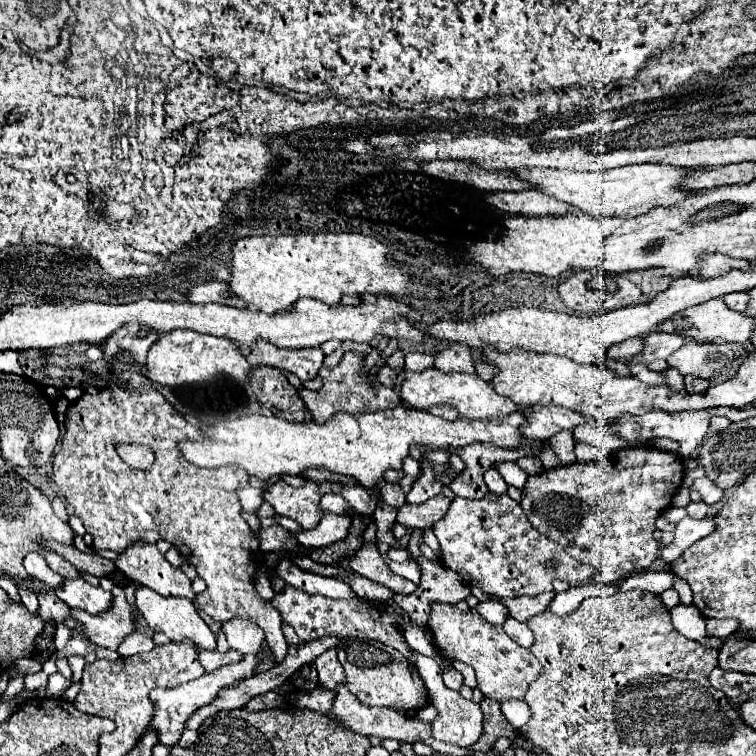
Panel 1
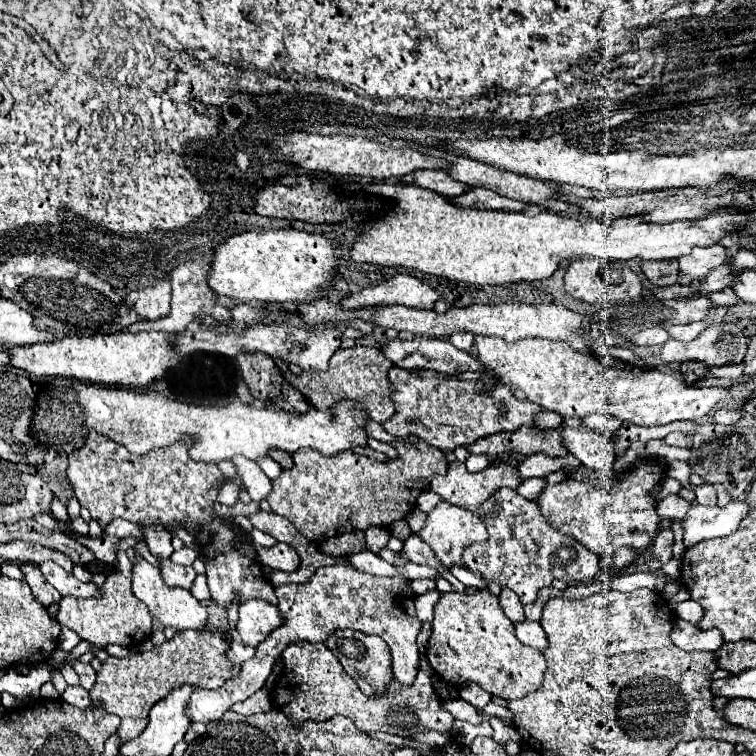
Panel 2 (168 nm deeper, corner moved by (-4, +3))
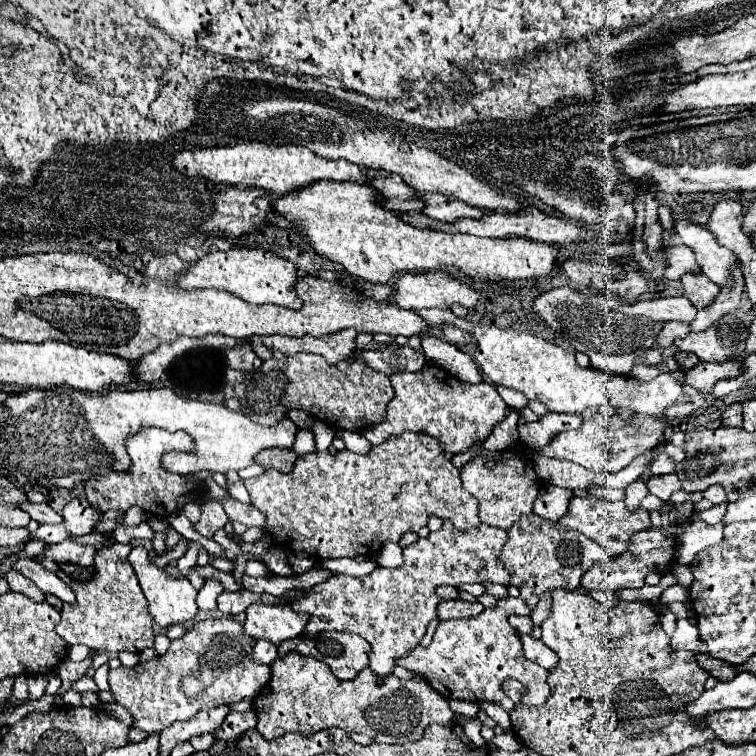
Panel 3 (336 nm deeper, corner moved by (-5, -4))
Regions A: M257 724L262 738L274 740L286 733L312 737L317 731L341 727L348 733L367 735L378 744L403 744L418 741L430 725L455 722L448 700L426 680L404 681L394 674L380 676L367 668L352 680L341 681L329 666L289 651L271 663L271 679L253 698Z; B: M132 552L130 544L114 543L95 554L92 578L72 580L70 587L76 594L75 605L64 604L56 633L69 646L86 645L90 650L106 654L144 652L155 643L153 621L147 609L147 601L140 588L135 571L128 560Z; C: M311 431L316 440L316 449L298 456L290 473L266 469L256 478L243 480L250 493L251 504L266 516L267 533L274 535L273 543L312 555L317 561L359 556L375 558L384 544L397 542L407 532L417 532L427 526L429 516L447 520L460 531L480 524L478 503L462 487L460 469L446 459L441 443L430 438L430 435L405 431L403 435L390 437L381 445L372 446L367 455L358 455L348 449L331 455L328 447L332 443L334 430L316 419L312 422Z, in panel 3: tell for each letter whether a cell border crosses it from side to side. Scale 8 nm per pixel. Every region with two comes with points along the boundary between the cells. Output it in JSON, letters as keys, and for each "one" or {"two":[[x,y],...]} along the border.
{"A":"one","B":"one","C":"one"}

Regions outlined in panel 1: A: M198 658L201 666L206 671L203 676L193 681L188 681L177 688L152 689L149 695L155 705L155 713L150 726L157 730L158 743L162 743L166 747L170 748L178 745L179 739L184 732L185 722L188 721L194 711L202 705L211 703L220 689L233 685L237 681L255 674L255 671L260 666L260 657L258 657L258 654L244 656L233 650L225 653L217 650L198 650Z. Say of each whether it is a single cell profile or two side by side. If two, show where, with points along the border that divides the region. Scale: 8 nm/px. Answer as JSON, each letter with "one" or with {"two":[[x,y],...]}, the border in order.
{"A":{"two":[[244,656],[236,661],[206,672]]}}

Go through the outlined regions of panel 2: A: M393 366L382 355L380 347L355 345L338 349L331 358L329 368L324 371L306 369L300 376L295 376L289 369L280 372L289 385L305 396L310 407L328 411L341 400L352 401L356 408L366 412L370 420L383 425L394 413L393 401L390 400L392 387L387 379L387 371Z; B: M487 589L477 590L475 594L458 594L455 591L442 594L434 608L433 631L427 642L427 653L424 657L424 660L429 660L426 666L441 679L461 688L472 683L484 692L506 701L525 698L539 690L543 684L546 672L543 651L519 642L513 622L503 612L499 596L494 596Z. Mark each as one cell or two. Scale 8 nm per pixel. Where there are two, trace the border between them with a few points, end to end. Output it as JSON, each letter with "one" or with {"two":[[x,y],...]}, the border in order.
{"A":"one","B":"one"}

